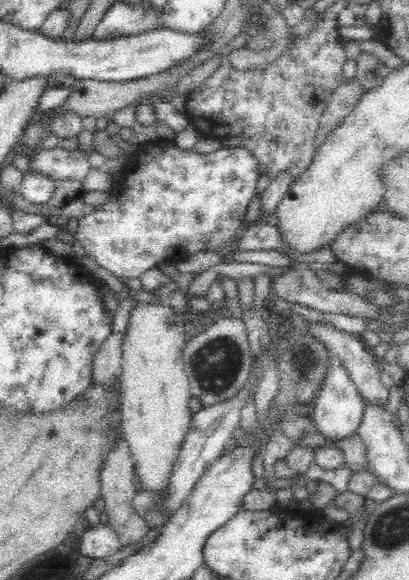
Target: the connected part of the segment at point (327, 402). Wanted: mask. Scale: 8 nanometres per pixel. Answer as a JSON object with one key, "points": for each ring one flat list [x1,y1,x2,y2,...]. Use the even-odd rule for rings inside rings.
{"points":[[340,363,330,369,328,379,324,381,322,390,319,391,318,398,315,399,315,406,310,413,310,418,315,421,315,430,329,437,331,441,344,439,346,436,358,434,359,423,363,419,364,406,364,400,350,379,348,370]]}

